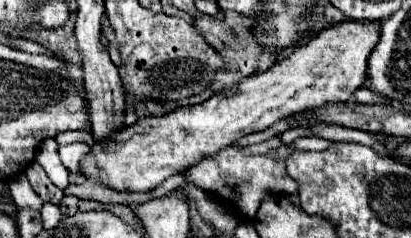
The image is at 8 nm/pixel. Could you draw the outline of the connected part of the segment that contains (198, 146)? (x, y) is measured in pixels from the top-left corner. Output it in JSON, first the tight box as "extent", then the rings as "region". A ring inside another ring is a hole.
{"extent":[82,21,380,191],"region":[[[344,21],[312,37],[306,37],[294,47],[294,51],[286,59],[272,65],[266,73],[250,75],[244,81],[236,83],[234,87],[218,91],[216,95],[212,95],[208,101],[200,105],[180,107],[164,117],[142,117],[134,125],[118,133],[114,141],[106,143],[106,149],[102,149],[102,145],[96,143],[94,151],[90,151],[82,163],[82,175],[86,179],[98,179],[100,183],[104,183],[106,187],[114,191],[152,191],[166,177],[186,169],[192,163],[198,163],[204,155],[218,153],[248,133],[264,131],[276,121],[286,119],[286,115],[294,115],[304,109],[314,109],[314,107],[322,107],[330,103],[346,103],[350,101],[350,95],[366,81],[368,55],[376,47],[378,37],[380,37],[378,21],[370,21],[370,23]]]}

